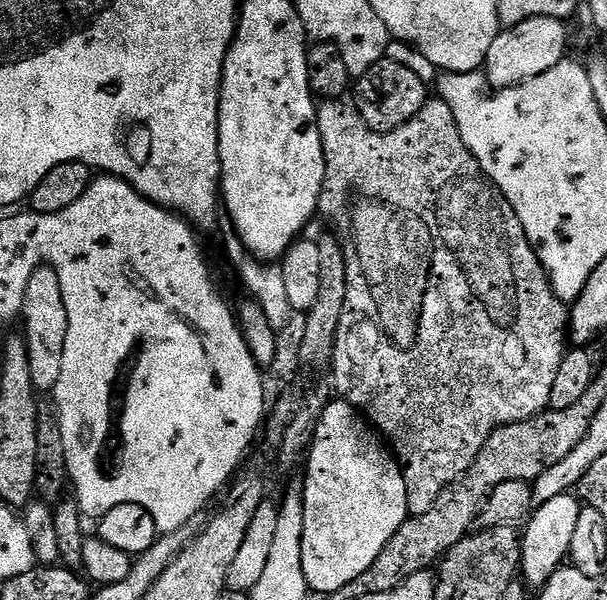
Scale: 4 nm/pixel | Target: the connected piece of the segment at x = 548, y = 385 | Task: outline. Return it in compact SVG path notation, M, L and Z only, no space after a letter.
M326 99L317 106L326 160L318 213L338 224L337 232L348 242L345 246L347 258L354 260L355 257L362 268L362 294L359 297L347 296L347 310L340 319L338 342L334 344L334 385L338 388L337 396L354 406L392 446L406 480L409 516L419 517L432 511L439 495L469 471L484 443L488 443L500 426L526 421L550 409L552 385L556 383L556 373L560 371L562 357L568 348L568 305L554 294L550 277L538 258L538 250L526 234L516 211L483 173L480 163L464 143L454 118L456 109L451 102L449 105L446 101L427 100L426 106L411 121L390 133L373 133L357 108L346 103L342 99Z

